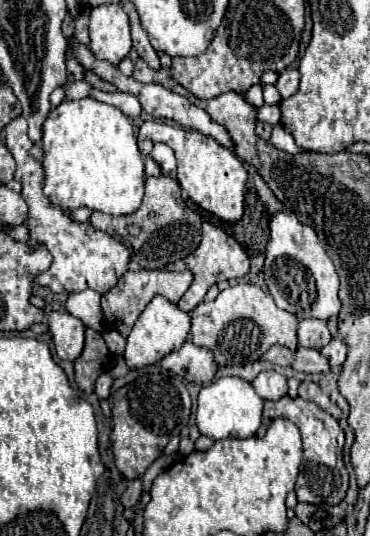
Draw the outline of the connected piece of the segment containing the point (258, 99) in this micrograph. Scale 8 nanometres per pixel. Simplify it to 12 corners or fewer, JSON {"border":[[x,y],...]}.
{"border":[[253,84],[245,98],[255,108],[263,106],[263,86]]}

